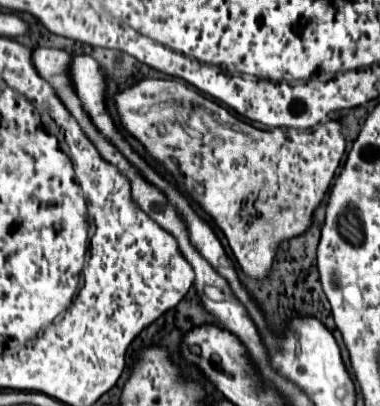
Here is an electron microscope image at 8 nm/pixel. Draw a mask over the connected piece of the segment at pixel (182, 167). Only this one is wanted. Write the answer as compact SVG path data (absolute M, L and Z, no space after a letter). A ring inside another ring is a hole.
M179 78L143 79L139 84L119 92L115 96L115 106L125 130L135 136L151 156L163 162L175 178L183 176L185 188L195 200L199 200L199 204L213 216L217 226L227 236L229 246L243 272L257 280L267 276L277 244L285 238L299 236L299 232L309 226L313 210L329 190L331 180L327 178L335 176L335 170L345 152L345 140L337 122L329 120L309 130L259 130ZM197 186L201 186L203 194L195 194Z

